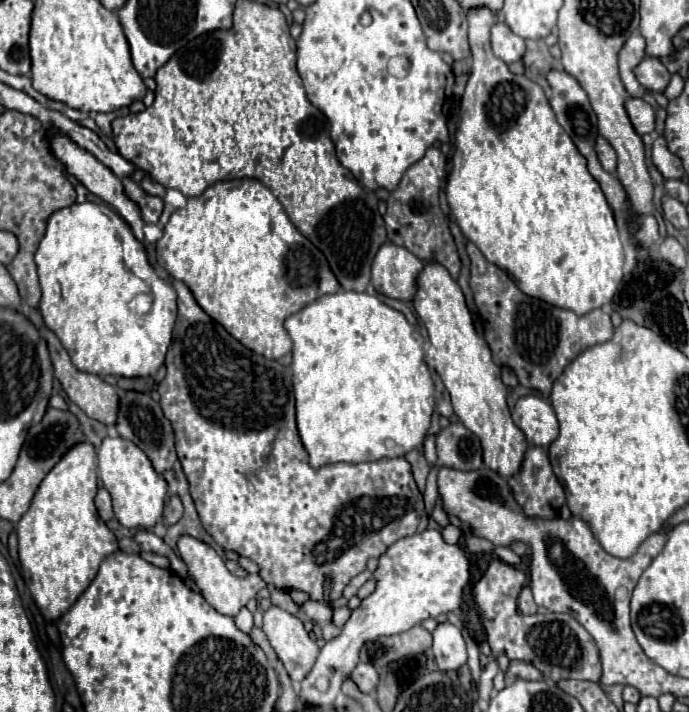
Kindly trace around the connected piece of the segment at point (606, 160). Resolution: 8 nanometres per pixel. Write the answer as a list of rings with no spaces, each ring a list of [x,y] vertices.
[[[596,137],[596,145],[594,145],[596,153],[598,153],[598,159],[602,163],[602,167],[608,171],[608,173],[616,173],[616,151],[612,149],[612,145],[604,139],[604,137]]]

